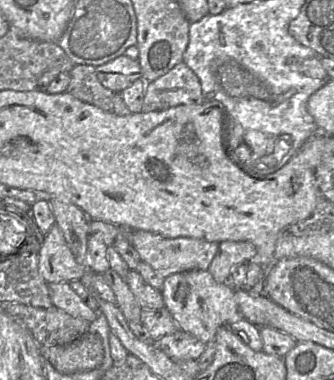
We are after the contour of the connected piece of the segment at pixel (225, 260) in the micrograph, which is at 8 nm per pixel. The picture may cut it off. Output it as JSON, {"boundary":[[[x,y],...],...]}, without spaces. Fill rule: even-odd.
{"boundary":[[[224,241],[219,243],[218,251],[207,269],[217,283],[229,283],[232,270],[257,258],[257,249],[247,241]]]}

